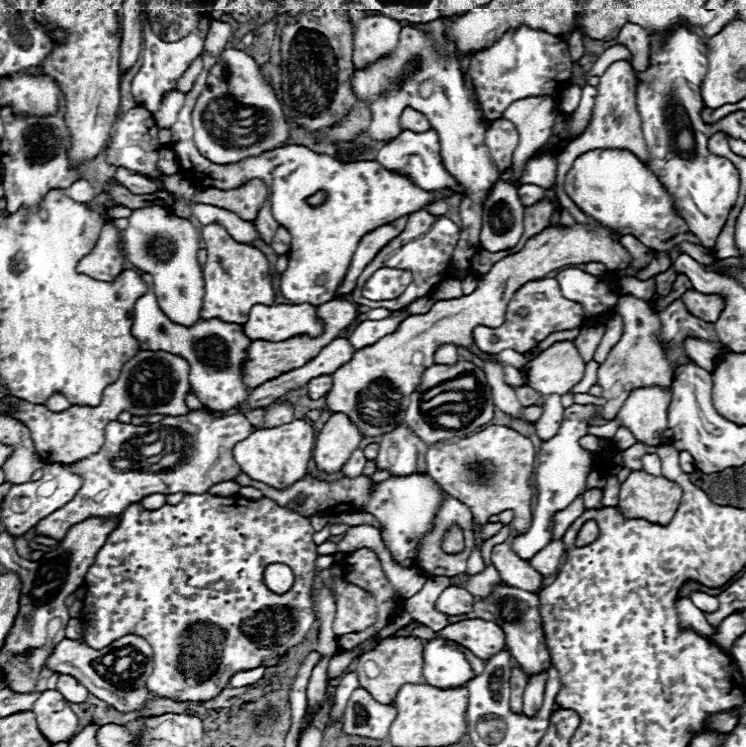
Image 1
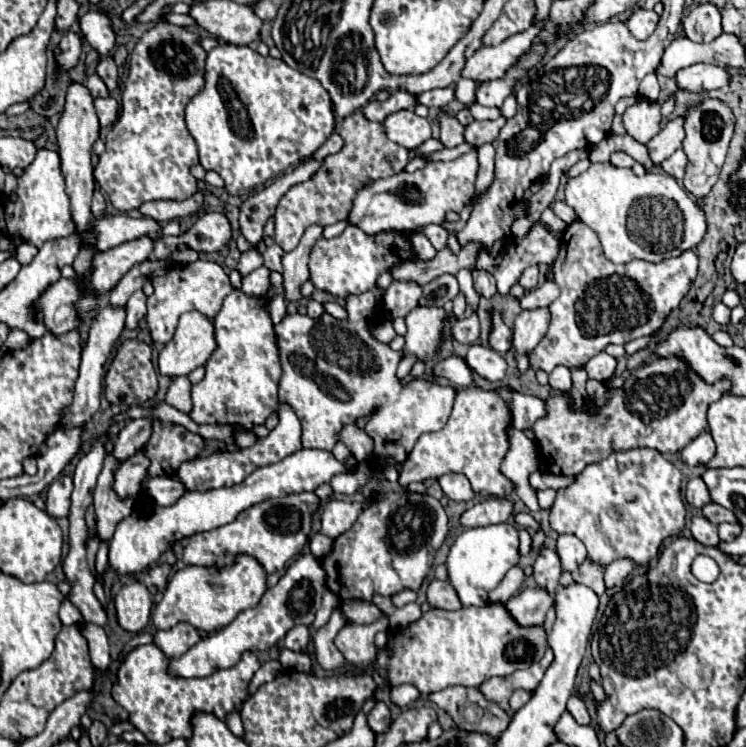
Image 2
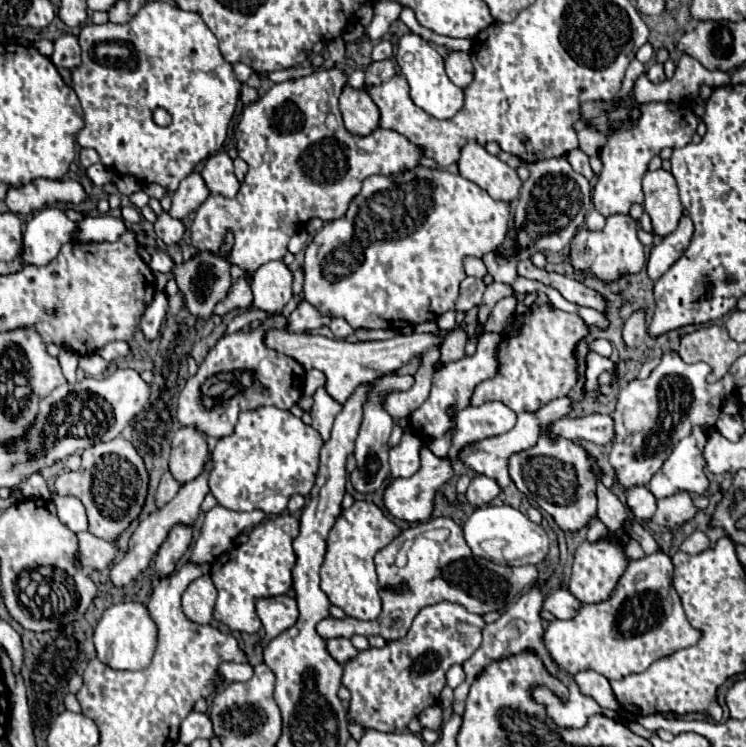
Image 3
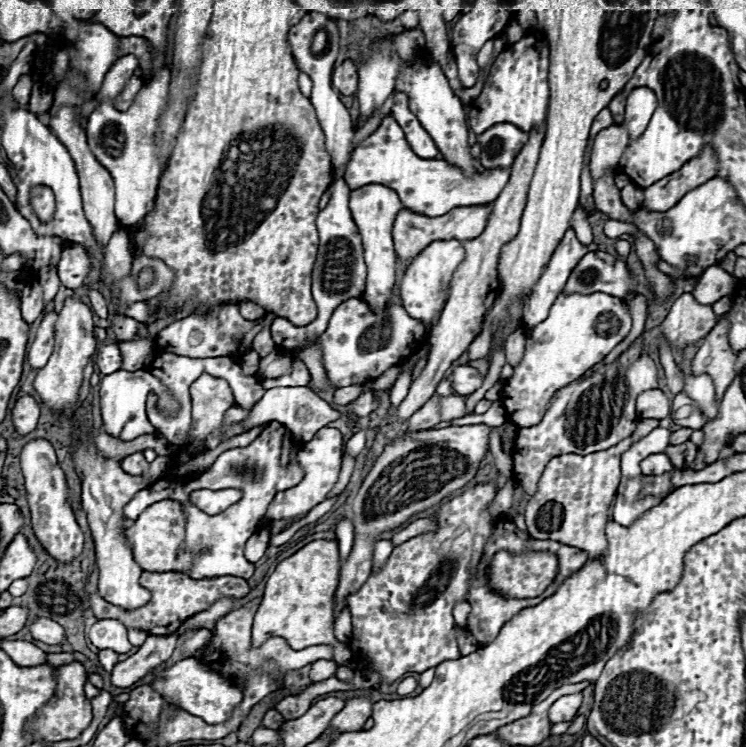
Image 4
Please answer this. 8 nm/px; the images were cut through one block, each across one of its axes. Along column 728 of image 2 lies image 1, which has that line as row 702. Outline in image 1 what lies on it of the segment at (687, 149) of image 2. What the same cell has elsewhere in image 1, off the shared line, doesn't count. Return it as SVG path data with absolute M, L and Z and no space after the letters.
M134 634L122 636L102 650L92 650L92 648L86 648L80 640L64 638L56 644L54 652L46 658L44 668L74 676L96 698L108 702L118 712L130 712L130 710L142 708L146 700L156 698L152 692L146 690L146 678L154 668L154 658L152 658L150 644L142 636L134 636Z

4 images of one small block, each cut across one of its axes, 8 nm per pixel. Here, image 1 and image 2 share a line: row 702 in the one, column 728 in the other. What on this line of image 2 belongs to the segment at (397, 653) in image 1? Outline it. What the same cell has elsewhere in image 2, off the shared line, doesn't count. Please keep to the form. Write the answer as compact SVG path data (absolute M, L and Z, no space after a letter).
M658 358L636 368L620 388L612 390L612 400L598 408L596 414L588 408L572 408L568 392L550 394L544 402L546 418L538 418L532 426L538 454L548 472L576 476L584 466L600 462L612 452L632 448L654 448L662 454L678 452L706 430L708 406L728 390L728 380L706 384L682 360Z

